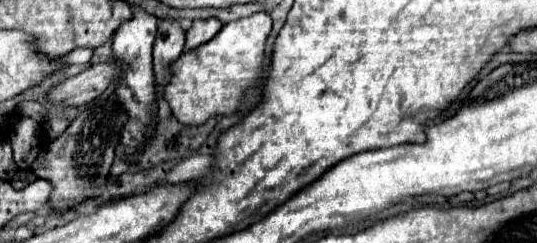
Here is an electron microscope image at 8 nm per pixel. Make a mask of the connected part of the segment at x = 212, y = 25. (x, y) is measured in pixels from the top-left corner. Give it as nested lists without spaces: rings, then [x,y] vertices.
[[[206,19],[206,21],[194,21],[192,27],[186,31],[186,45],[184,51],[192,51],[204,43],[208,43],[218,31],[222,29],[222,23],[218,19]]]

